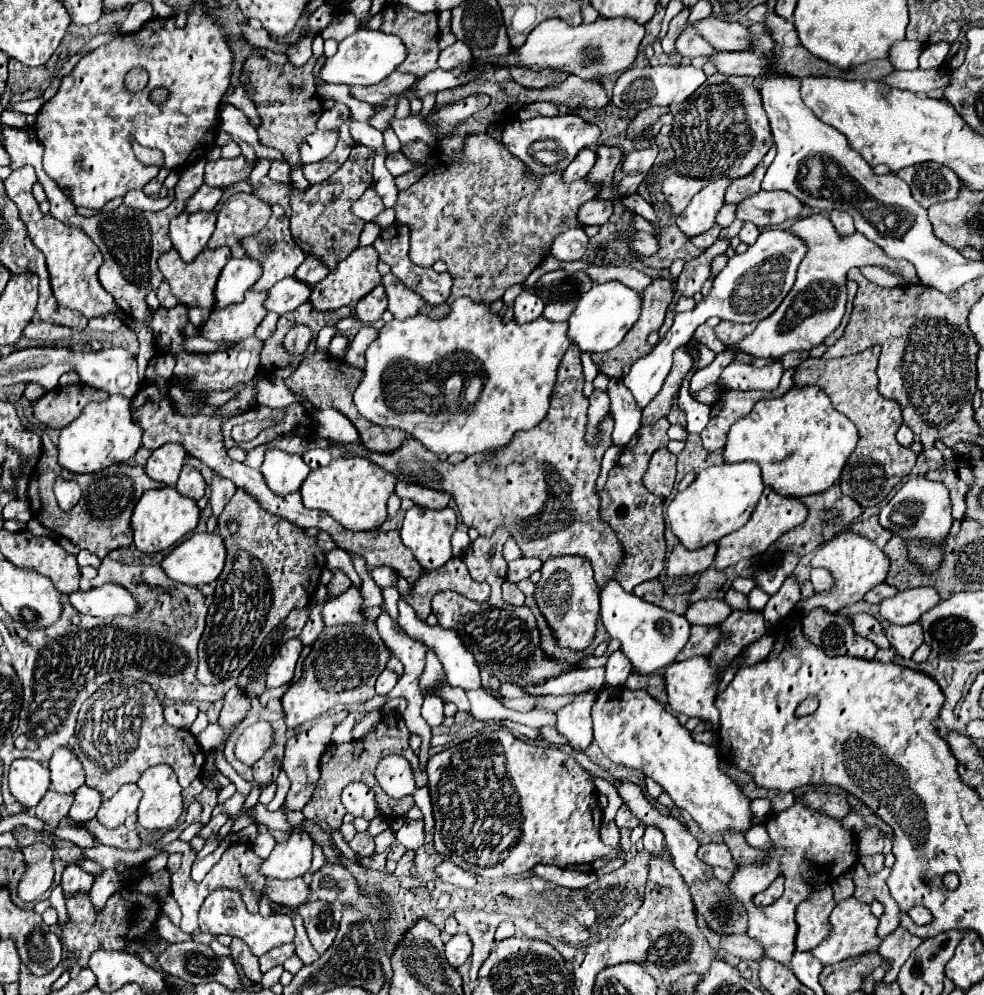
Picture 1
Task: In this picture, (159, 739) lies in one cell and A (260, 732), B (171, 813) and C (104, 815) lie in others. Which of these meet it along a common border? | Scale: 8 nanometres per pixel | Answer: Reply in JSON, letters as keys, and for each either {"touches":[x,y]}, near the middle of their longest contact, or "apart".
{"A":"apart","B":{"touches":[164,764]},"C":{"touches":[118,790]}}

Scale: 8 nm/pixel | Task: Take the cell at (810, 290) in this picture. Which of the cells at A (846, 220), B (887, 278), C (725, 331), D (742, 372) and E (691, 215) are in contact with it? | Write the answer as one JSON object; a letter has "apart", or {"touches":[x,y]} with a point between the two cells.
{"A":{"touches":[836,229]},"B":{"touches":[886,270]},"C":{"touches":[744,337]},"D":{"touches":[722,370]},"E":"apart"}

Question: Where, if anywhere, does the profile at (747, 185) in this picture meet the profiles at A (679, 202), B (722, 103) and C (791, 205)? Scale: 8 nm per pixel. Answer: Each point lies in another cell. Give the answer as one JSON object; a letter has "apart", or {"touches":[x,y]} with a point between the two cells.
{"A":"apart","B":{"touches":[748,174]},"C":{"touches":[748,196]}}

